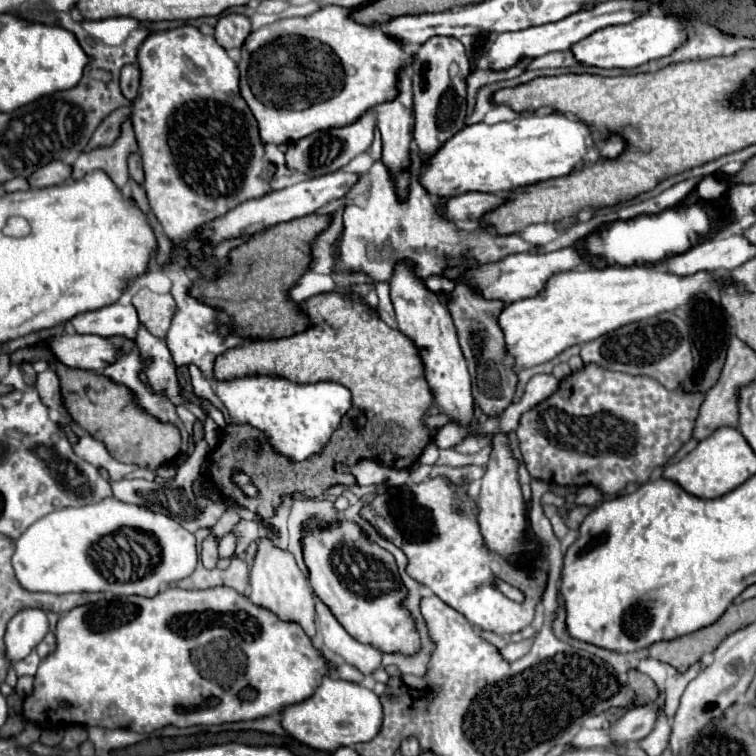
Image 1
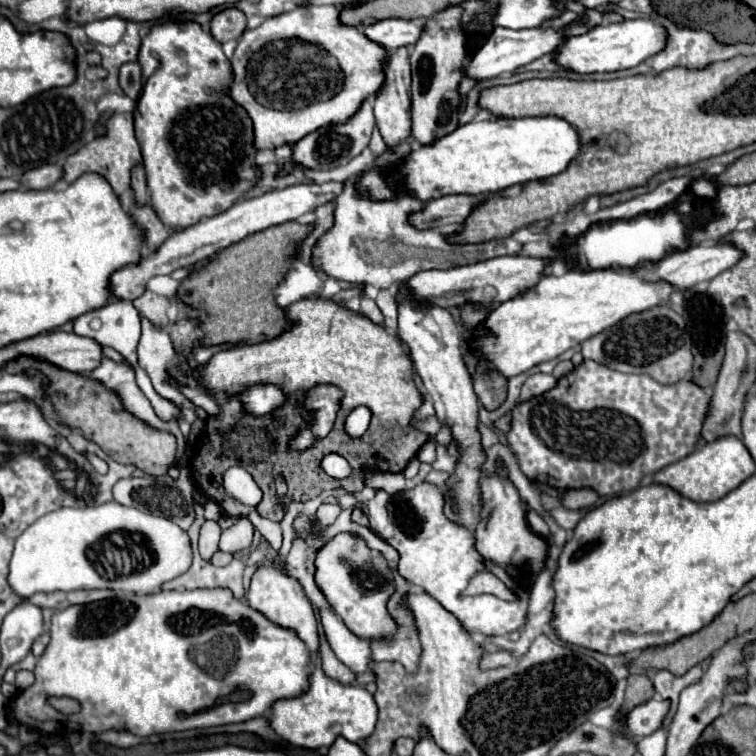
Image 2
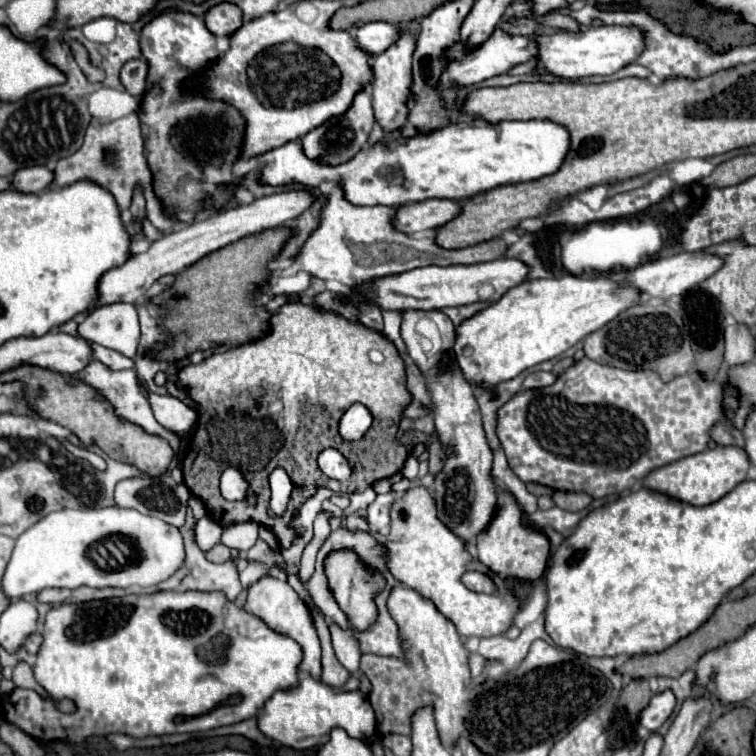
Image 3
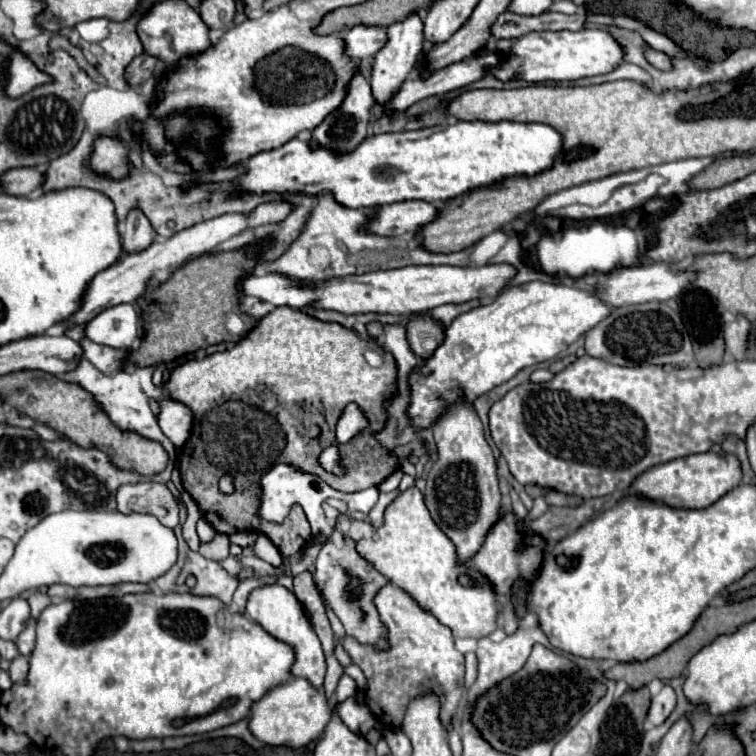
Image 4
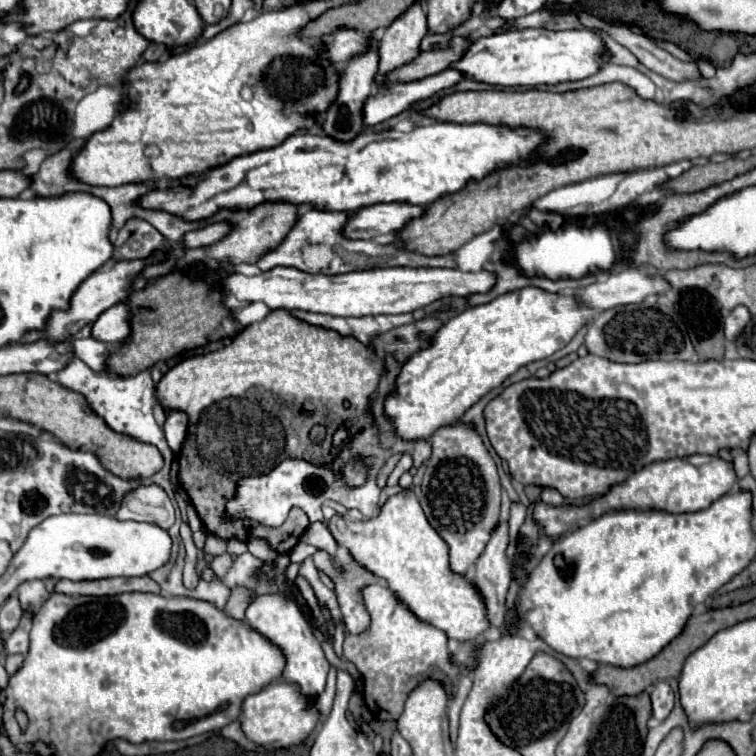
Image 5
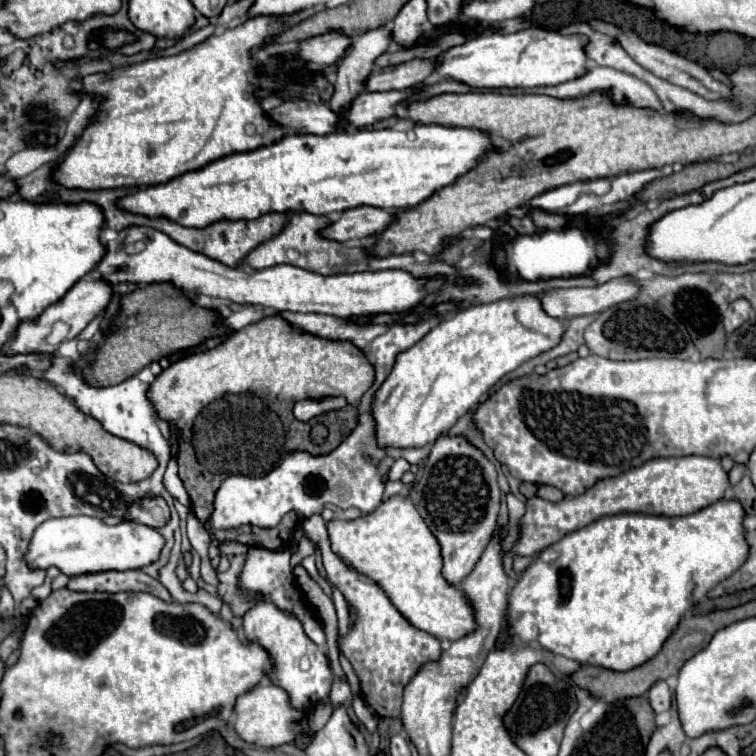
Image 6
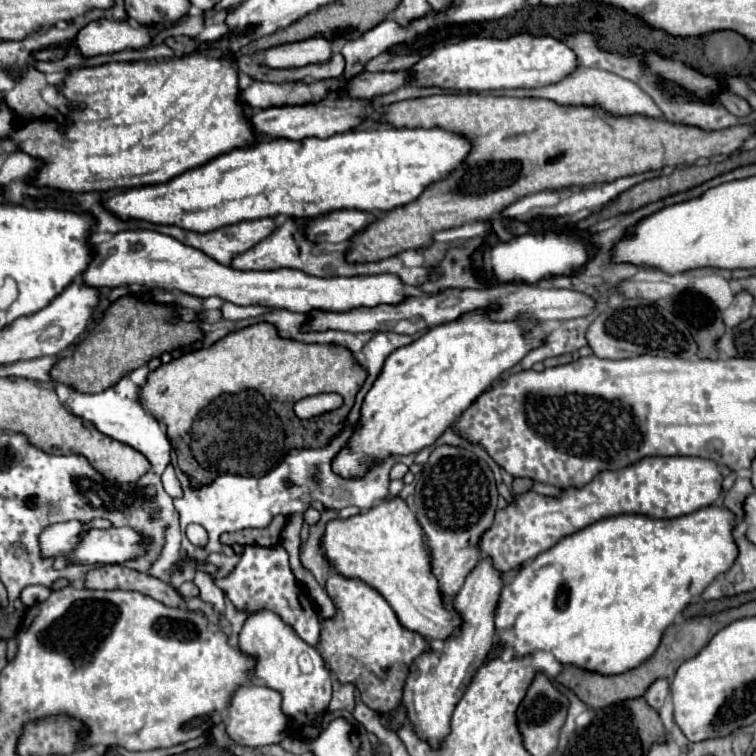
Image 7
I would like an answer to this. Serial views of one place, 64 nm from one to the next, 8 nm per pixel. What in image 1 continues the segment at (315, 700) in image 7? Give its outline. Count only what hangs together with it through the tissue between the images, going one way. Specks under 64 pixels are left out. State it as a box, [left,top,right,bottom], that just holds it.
[250,536,314,638]

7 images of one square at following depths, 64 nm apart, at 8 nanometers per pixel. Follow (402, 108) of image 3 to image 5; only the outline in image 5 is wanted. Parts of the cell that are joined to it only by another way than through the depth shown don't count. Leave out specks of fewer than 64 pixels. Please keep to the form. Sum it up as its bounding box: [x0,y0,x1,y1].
[374,4,426,86]

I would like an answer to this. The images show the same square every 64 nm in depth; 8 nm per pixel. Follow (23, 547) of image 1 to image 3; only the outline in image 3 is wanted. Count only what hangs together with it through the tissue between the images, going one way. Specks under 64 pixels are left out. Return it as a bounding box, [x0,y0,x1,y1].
[2,506,184,600]

